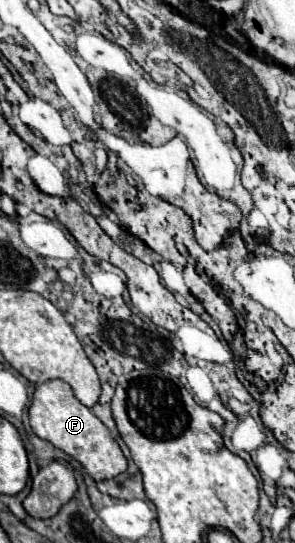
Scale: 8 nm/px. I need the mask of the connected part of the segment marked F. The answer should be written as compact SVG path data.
M52 379L36 387L30 407L30 425L40 439L50 441L54 447L80 461L94 481L114 479L128 467L126 457L118 447L116 439L110 435L108 427L92 413L92 409L88 409L76 399L72 387L62 379Z

